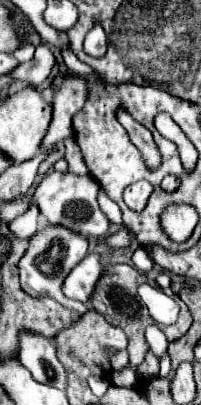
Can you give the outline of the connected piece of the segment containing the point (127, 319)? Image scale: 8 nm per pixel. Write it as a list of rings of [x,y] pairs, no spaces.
[[[111,264],[105,268],[105,272],[101,274],[99,282],[95,284],[95,290],[93,290],[93,296],[91,296],[91,306],[103,314],[103,316],[109,316],[109,322],[113,318],[113,324],[121,324],[121,328],[125,330],[127,338],[129,338],[129,346],[127,346],[127,354],[129,354],[129,364],[121,370],[113,370],[109,374],[111,382],[115,386],[132,388],[136,387],[139,383],[139,379],[136,377],[136,368],[143,362],[143,356],[145,352],[149,350],[147,342],[145,342],[145,336],[143,336],[143,330],[147,324],[151,324],[151,316],[149,316],[149,310],[145,304],[141,304],[139,296],[137,296],[137,286],[141,282],[149,282],[149,278],[141,272],[137,272],[133,266],[127,266],[127,264]]]

